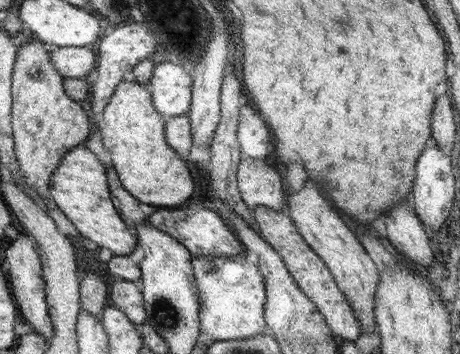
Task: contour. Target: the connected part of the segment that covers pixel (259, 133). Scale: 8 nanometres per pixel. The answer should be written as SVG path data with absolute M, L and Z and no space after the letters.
M249 100L243 102L239 115L238 141L243 157L266 160L274 148L271 129Z

